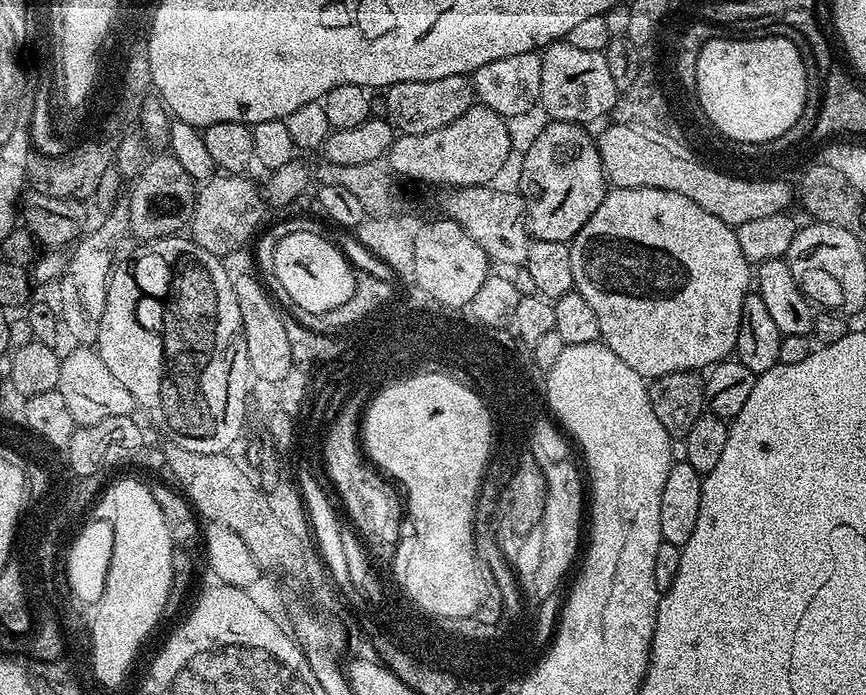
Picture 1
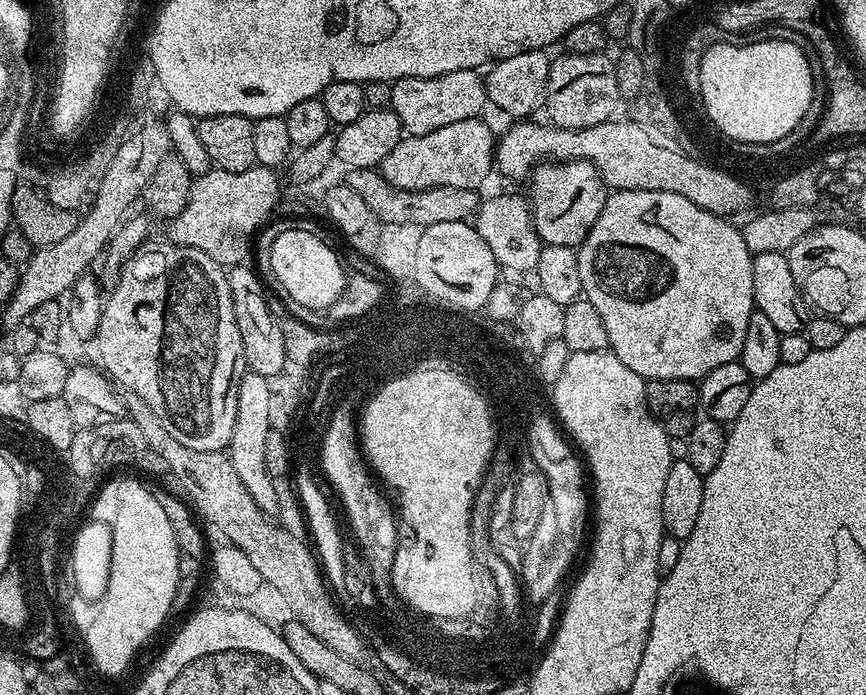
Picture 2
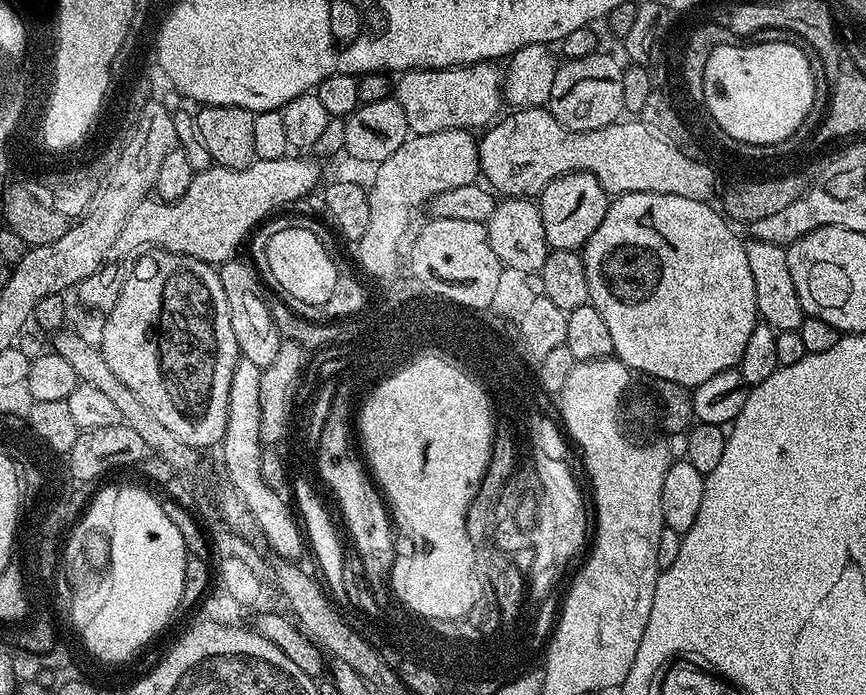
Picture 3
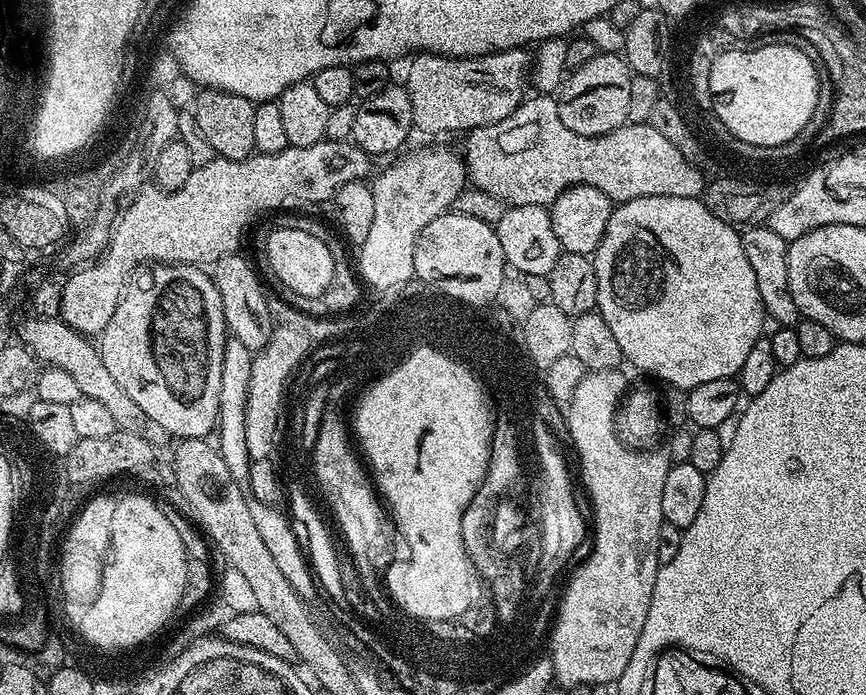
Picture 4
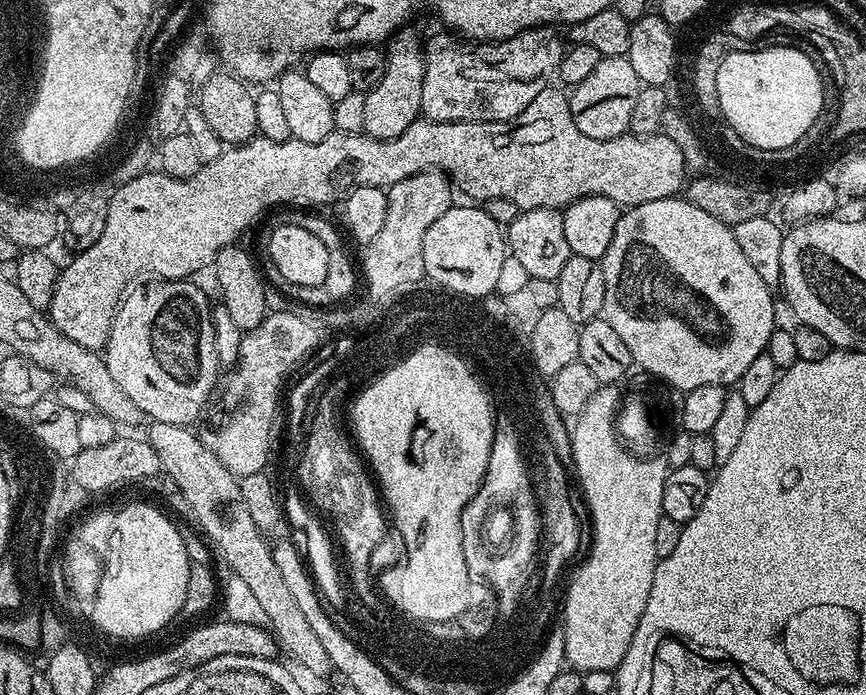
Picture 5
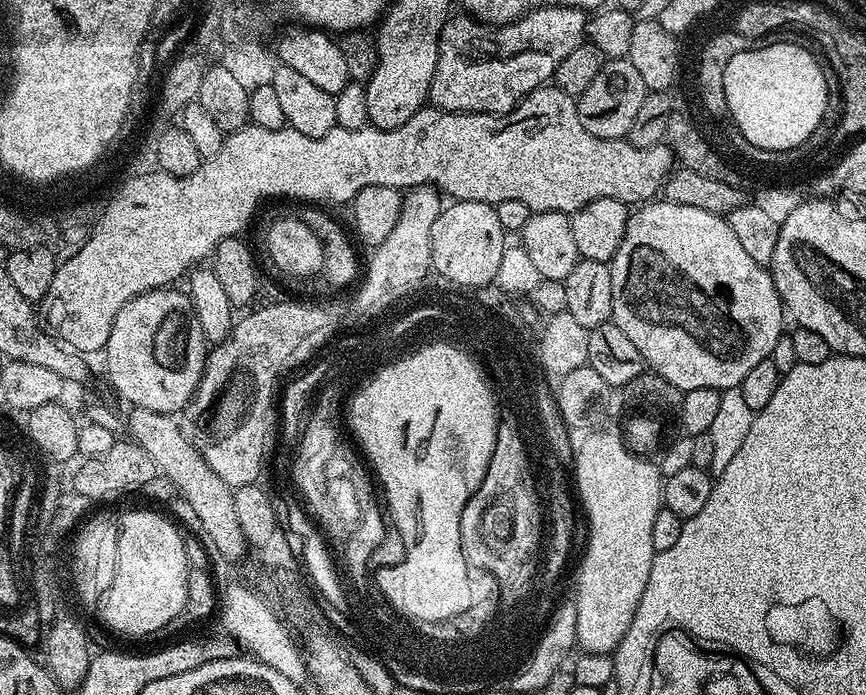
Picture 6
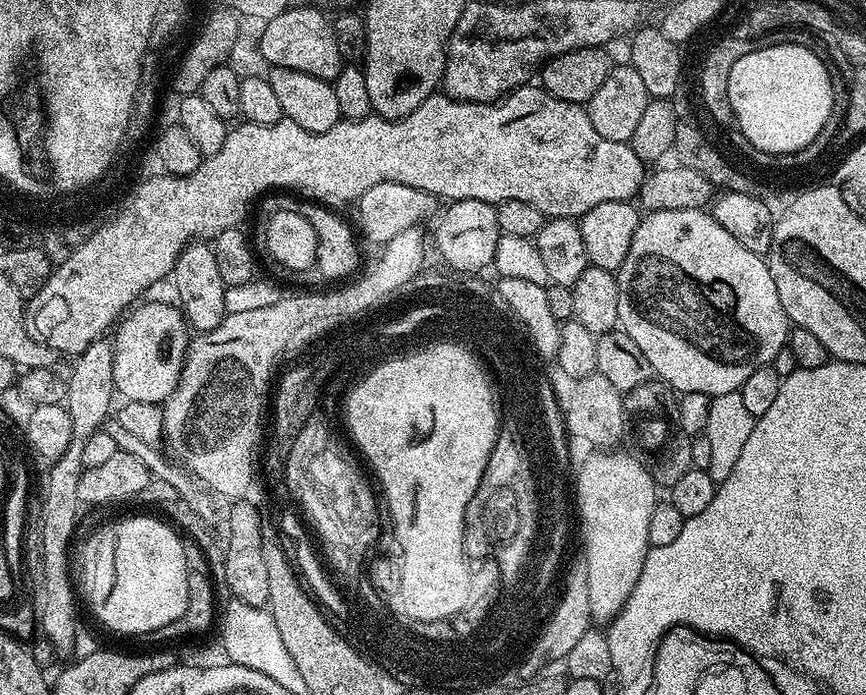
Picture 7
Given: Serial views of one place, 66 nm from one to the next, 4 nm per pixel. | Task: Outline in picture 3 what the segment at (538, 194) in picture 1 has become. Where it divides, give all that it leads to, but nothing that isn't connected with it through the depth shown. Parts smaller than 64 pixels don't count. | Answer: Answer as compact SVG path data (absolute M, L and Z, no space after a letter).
M571 172L551 180L540 191L538 203L542 214L542 230L546 230L549 249L561 248L574 252L583 249L590 234L594 234L602 218L606 218L610 194L598 182L598 178L594 178L594 174Z

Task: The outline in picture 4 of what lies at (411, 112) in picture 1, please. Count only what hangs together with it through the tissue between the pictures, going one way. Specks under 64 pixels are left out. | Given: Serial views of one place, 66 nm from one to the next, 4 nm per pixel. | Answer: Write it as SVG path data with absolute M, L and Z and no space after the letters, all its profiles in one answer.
M511 48L505 52L491 52L485 56L440 56L437 52L422 52L411 57L412 65L408 68L408 81L406 87L410 94L410 110L412 111L412 122L417 133L425 132L428 136L440 136L443 132L461 132L467 134L473 132L476 128L482 126L490 126L494 122L502 122L502 118L506 118L510 113L523 104L526 99L524 87L529 87L530 84L530 69L533 67L533 57L527 56L527 51L524 48Z

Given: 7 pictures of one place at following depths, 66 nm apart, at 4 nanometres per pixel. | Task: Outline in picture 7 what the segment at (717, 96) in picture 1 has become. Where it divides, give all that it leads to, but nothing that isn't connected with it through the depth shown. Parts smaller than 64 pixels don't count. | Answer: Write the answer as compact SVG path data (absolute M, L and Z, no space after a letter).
M772 42L768 48L754 50L753 53L745 54L742 58L738 58L734 68L730 71L730 106L734 117L735 127L740 135L753 144L760 151L769 153L787 153L800 152L808 143L814 142L814 138L818 137L818 132L825 126L827 119L831 117L832 95L834 86L832 80L828 77L829 65L823 59L815 55L813 49L806 46L796 44L786 44L781 42Z

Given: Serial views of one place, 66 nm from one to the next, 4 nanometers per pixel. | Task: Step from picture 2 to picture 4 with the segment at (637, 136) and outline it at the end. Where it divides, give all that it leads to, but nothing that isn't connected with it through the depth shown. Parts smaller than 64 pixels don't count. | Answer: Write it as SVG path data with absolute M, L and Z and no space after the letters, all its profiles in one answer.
M536 94L532 100L525 99L502 122L476 128L467 133L468 140L462 147L464 165L468 168L471 187L495 194L509 206L551 206L567 188L574 184L594 186L602 190L613 202L623 202L647 196L673 196L674 198L700 198L704 195L706 176L682 156L677 146L654 127L652 123L624 123L613 132L601 136L586 137L576 134L562 122L557 101L548 94Z

